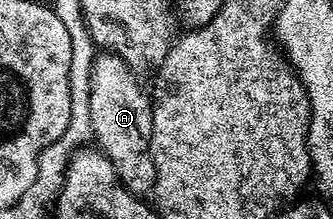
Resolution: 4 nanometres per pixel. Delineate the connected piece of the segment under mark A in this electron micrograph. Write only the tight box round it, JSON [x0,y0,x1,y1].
[87,53,157,200]

